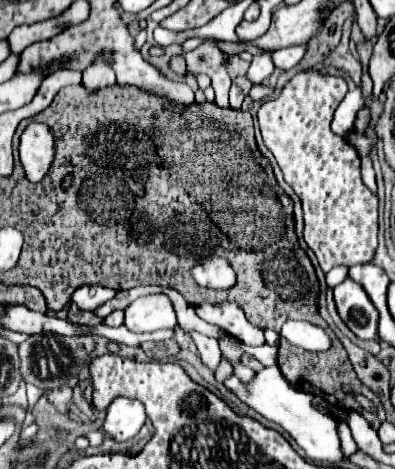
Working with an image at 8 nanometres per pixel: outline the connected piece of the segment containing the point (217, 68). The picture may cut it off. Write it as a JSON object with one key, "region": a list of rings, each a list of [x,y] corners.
{"region":[[[207,41],[199,45],[195,51],[189,51],[185,59],[187,59],[187,75],[191,73],[209,75],[211,85],[215,89],[215,103],[227,109],[229,107],[229,87],[231,87],[231,77],[225,69],[227,55],[221,53],[211,41]]]}

